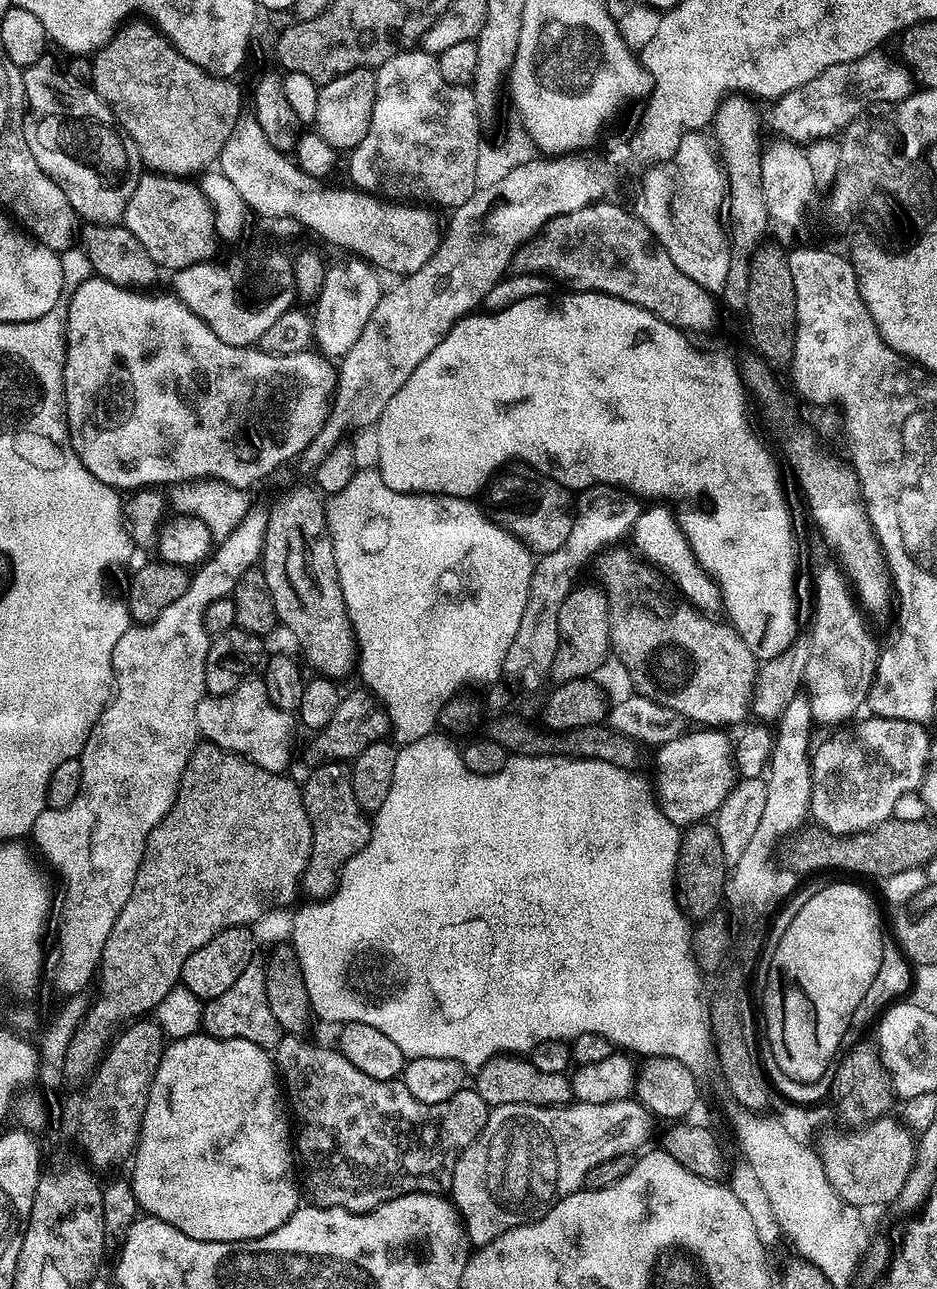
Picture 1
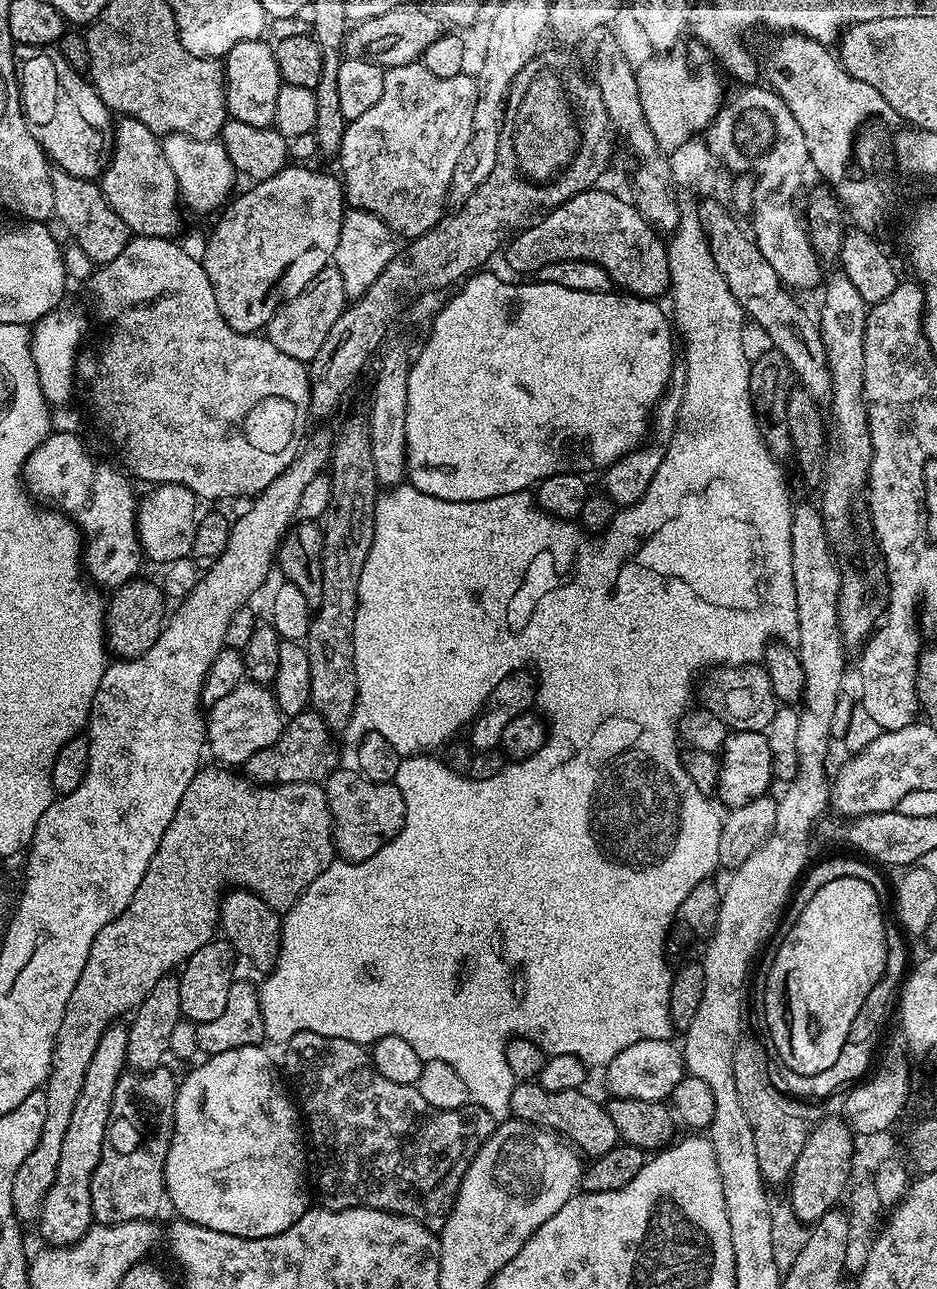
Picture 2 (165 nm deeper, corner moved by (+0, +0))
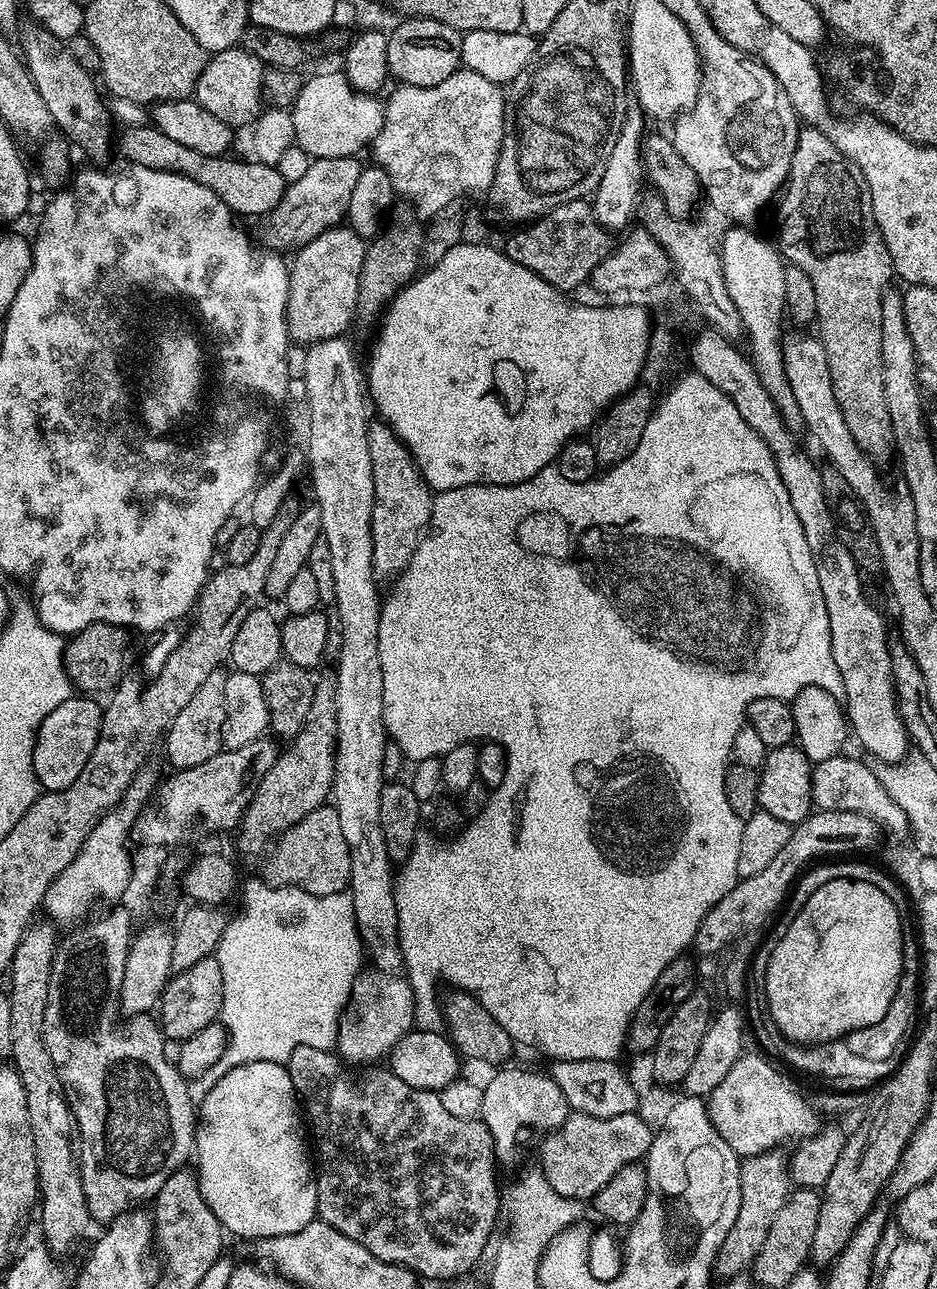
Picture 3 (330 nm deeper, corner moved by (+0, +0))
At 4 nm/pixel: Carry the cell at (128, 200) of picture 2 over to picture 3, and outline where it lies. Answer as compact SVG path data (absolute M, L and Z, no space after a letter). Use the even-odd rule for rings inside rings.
M28 22L28 25L26 25L25 28L23 25L22 31L19 33L18 36L18 41L19 40L20 40L20 44L18 43L19 55L22 57L24 65L28 67L28 73L30 74L30 78L34 82L34 86L38 86L38 94L42 94L42 102L46 102L46 110L50 110L50 114L52 115L53 125L55 125L55 127L59 129L59 131L63 133L63 135L67 137L67 139L71 141L71 143L75 145L75 147L77 144L78 147L84 148L84 152L86 155L93 156L93 158L96 159L93 161L104 162L104 159L106 159L108 156L107 128L108 124L110 125L109 105L106 103L105 97L104 98L100 97L101 89L98 87L98 84L97 84L98 89L96 89L96 84L94 81L92 81L95 80L93 73L87 72L86 70L82 70L82 66L78 66L78 62L74 62L74 57L71 56L67 43L65 43L65 41L63 40L59 40L58 38L54 38L54 34L50 34L50 30L46 30L41 26L41 24L35 22Z

